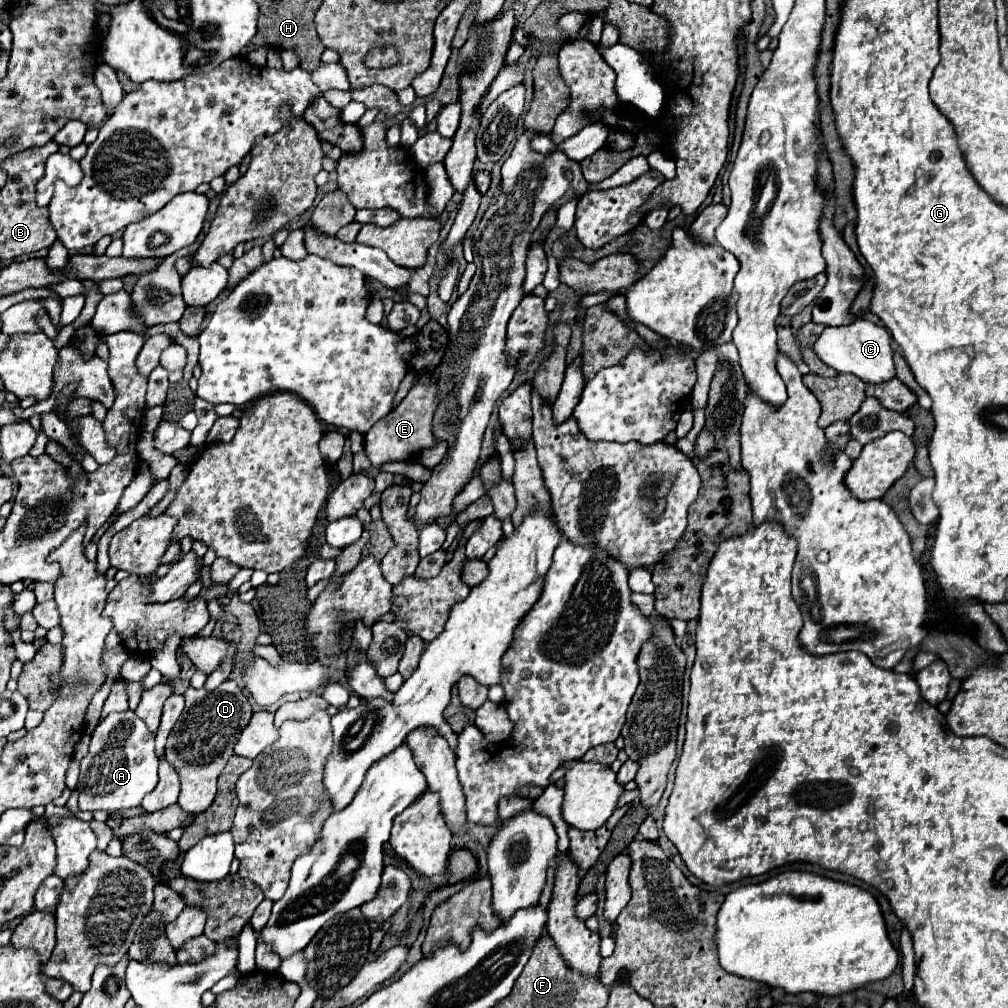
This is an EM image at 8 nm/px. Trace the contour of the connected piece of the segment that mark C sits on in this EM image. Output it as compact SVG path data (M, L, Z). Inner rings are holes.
M857 319L851 325L825 329L823 335L815 343L815 351L837 373L851 373L859 377L863 383L879 385L895 377L893 347L891 347L889 331L883 325L875 325L865 319Z

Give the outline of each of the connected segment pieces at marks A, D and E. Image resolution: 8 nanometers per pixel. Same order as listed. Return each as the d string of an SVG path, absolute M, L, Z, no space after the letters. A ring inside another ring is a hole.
M127 709L125 713L111 713L107 715L93 731L89 753L81 759L81 775L77 781L79 791L79 809L81 811L117 811L117 809L129 809L139 807L141 799L151 793L157 785L157 767L159 759L153 751L155 735L143 725L143 721Z
M225 681L217 689L193 689L185 691L185 709L169 735L165 759L175 767L181 779L179 807L187 813L203 813L215 799L217 777L233 755L239 733L251 719L251 703L235 681Z
M433 375L429 381L419 381L411 387L409 395L397 405L383 421L375 425L375 429L369 429L365 435L365 453L371 459L373 467L381 467L387 461L411 461L421 453L425 447L431 447L435 443L435 435L431 431L433 423L433 413L439 403L437 397L437 383Z

